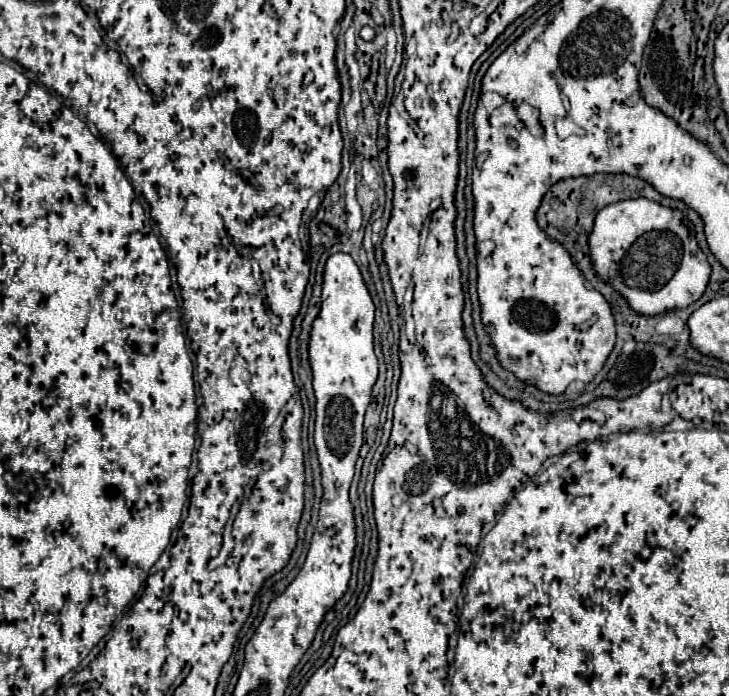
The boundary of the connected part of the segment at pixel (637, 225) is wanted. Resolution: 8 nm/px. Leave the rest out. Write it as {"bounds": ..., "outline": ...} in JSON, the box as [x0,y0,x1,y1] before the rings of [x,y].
{"bounds":[590,197,710,315],"outline":[[[646,197],[618,201],[598,211],[590,233],[590,257],[596,273],[610,281],[640,315],[682,309],[702,297],[710,279],[710,263],[688,227],[686,215]]]}

